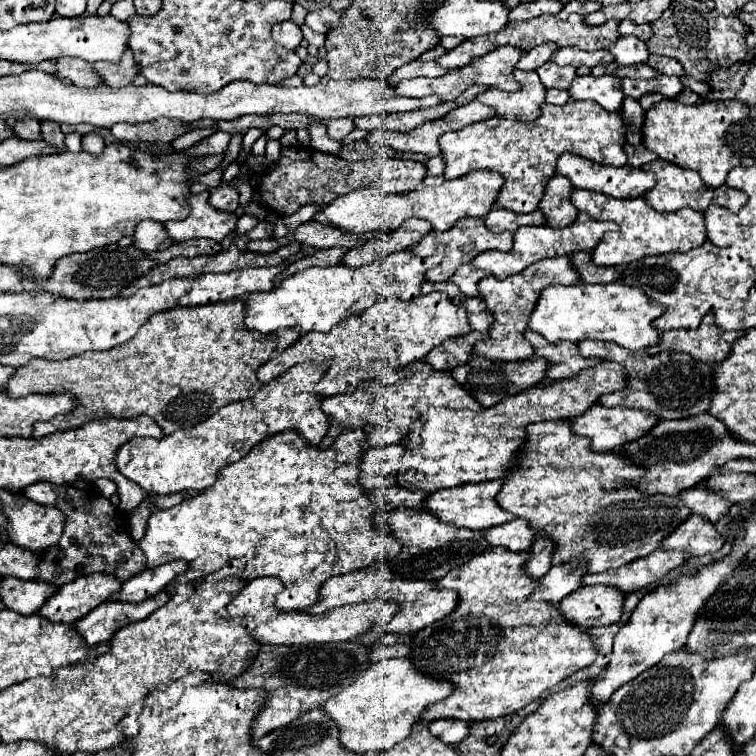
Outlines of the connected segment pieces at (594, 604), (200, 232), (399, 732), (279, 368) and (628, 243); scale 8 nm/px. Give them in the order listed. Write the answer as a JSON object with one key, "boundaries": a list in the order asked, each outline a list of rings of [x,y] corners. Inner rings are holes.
{"boundaries":[[[[610,585],[580,587],[564,601],[556,605],[560,615],[566,617],[576,629],[586,631],[588,627],[618,623],[622,615],[624,593]]],[[[188,193],[186,197],[190,205],[190,215],[182,221],[164,223],[168,237],[172,241],[188,241],[206,237],[212,241],[222,241],[236,229],[238,217],[234,213],[222,213],[208,205],[208,193]]],[[[388,659],[372,663],[358,681],[348,685],[348,689],[342,689],[336,697],[330,697],[322,705],[322,711],[336,721],[344,749],[360,755],[380,753],[406,739],[412,725],[418,721],[420,711],[448,697],[450,691],[452,685],[448,685],[448,681],[424,677],[408,659]]],[[[432,291],[428,295],[414,297],[412,301],[386,297],[376,301],[364,313],[352,315],[340,321],[336,327],[332,327],[332,331],[304,333],[294,345],[284,349],[278,357],[266,361],[258,369],[256,377],[260,383],[268,383],[296,363],[312,361],[312,359],[330,359],[334,363],[328,367],[328,371],[318,383],[316,395],[320,397],[332,397],[338,393],[354,393],[358,383],[364,379],[378,379],[384,385],[392,385],[394,381],[406,375],[402,371],[404,365],[412,361],[420,361],[422,357],[426,357],[430,349],[440,345],[444,339],[466,335],[470,331],[472,329],[466,319],[466,309],[456,307],[448,299],[446,293]],[[370,369],[380,375],[368,375]]],[[[574,189],[570,195],[572,205],[576,205],[578,211],[588,213],[596,221],[614,221],[620,229],[608,231],[600,245],[592,249],[592,263],[602,267],[614,267],[614,265],[626,265],[636,259],[648,257],[648,255],[662,255],[662,253],[684,253],[694,247],[700,247],[706,241],[706,229],[704,229],[704,215],[694,209],[682,209],[674,213],[658,213],[654,211],[642,197],[638,199],[614,199],[604,193],[586,191],[586,189]]]]}

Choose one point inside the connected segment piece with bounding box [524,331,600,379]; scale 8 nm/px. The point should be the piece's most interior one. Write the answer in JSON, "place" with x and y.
{"place":[563,361]}

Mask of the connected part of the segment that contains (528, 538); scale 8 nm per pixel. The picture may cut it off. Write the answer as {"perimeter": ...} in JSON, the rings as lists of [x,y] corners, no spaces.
{"perimeter":[[[514,519],[504,525],[486,529],[484,541],[488,541],[490,547],[506,547],[510,551],[524,551],[524,549],[530,549],[534,541],[534,531],[528,527],[524,519]]]}

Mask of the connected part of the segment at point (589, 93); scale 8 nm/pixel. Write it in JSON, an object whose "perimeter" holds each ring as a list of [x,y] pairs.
{"perimeter":[[[610,75],[574,77],[568,93],[570,93],[570,99],[576,99],[576,101],[592,99],[598,105],[602,105],[606,111],[620,111],[622,99],[624,99],[624,93],[620,89],[620,79]]]}

